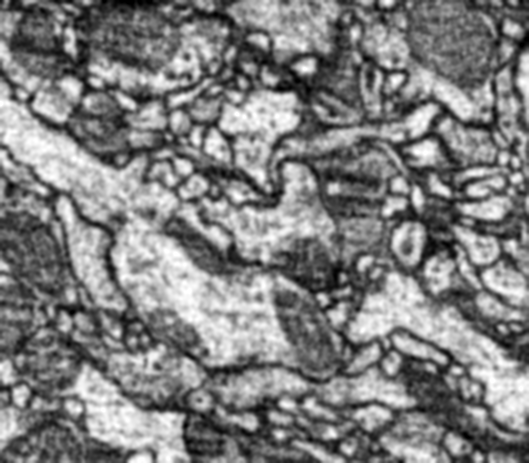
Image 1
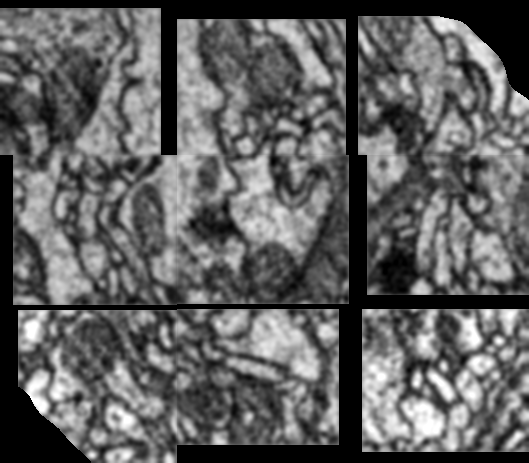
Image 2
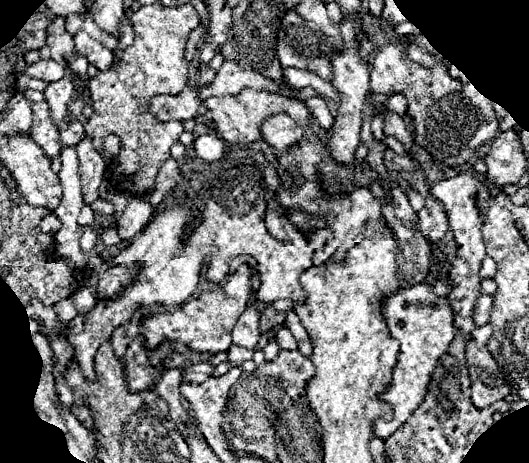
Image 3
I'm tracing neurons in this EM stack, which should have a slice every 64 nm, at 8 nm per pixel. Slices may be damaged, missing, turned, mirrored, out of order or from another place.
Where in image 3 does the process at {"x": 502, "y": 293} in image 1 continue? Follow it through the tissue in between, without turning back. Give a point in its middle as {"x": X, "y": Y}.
{"x": 107, "y": 11}

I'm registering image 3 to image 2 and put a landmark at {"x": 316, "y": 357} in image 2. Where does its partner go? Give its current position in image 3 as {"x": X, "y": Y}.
{"x": 194, "y": 83}

